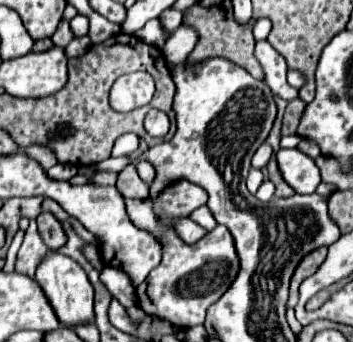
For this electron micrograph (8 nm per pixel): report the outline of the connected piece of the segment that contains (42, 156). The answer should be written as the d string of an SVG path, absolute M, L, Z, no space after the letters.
M28 146L28 148L26 148L26 154L28 154L28 156L32 156L34 160L42 162L42 168L46 171L54 165L58 164L53 151L49 147Z

